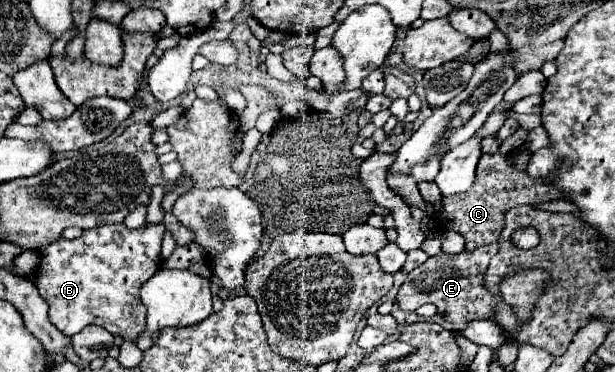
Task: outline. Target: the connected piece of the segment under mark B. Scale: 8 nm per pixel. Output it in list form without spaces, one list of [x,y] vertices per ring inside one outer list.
[[[102,224],[90,230],[84,230],[80,238],[56,242],[38,250],[40,264],[34,276],[34,284],[40,296],[48,302],[50,322],[64,332],[66,336],[74,336],[88,324],[98,324],[106,328],[110,334],[118,334],[126,340],[136,340],[138,334],[146,328],[146,306],[140,300],[142,284],[154,276],[162,266],[160,244],[164,236],[164,224],[144,224],[136,230],[128,230],[124,224]]]

